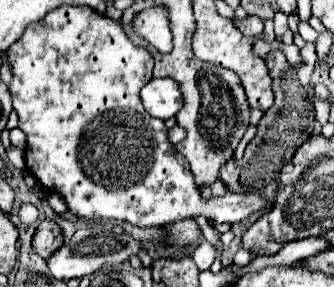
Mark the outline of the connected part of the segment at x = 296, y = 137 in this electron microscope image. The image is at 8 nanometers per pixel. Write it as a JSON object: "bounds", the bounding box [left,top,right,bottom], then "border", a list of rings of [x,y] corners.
{"bounds":[220,52,314,192],"border":[[[272,52],[272,56],[266,56],[264,62],[272,78],[274,104],[264,112],[262,120],[258,122],[258,134],[248,144],[244,158],[240,162],[240,168],[230,168],[230,164],[226,164],[220,170],[220,180],[224,182],[228,192],[260,190],[272,180],[276,180],[284,164],[292,160],[296,148],[300,148],[300,144],[304,144],[304,140],[310,138],[314,128],[314,106],[312,106],[312,100],[308,98],[308,88],[304,88],[298,82],[296,68],[288,64],[282,52]]]}

